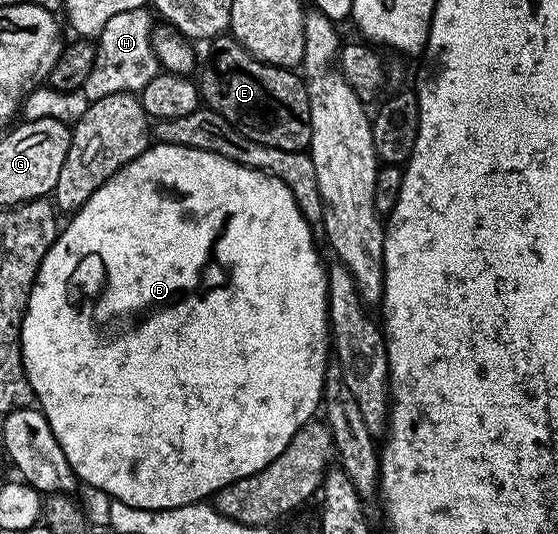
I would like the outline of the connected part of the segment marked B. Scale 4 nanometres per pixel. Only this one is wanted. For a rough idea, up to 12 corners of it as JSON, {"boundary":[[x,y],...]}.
{"boundary":[[150,145],[21,321],[82,483],[170,510],[318,413],[283,180]]}

